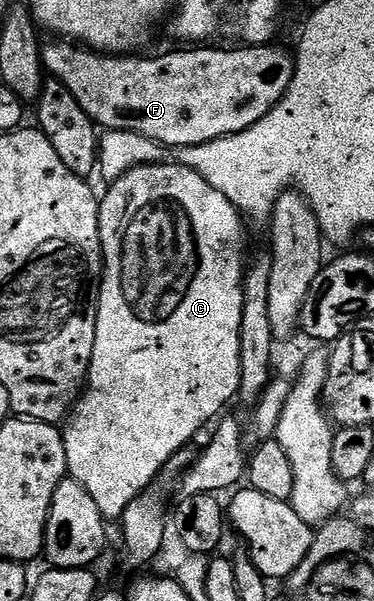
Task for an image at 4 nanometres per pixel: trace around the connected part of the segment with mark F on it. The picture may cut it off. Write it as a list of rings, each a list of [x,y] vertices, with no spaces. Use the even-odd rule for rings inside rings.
[[[52,38],[52,41],[45,43],[40,50],[40,56],[44,60],[44,67],[49,77],[60,80],[78,100],[79,106],[86,114],[104,130],[126,130],[134,134],[142,134],[154,142],[164,145],[165,149],[181,148],[182,146],[198,146],[211,140],[217,140],[223,136],[233,136],[239,132],[245,132],[254,122],[266,118],[270,110],[286,94],[290,82],[294,78],[296,62],[291,51],[283,52],[272,44],[258,44],[255,46],[243,46],[244,48],[232,48],[227,52],[224,48],[208,48],[212,46],[192,46],[189,52],[168,52],[165,56],[148,56],[143,60],[140,54],[105,54],[95,50],[89,50],[79,43],[63,38]]]

